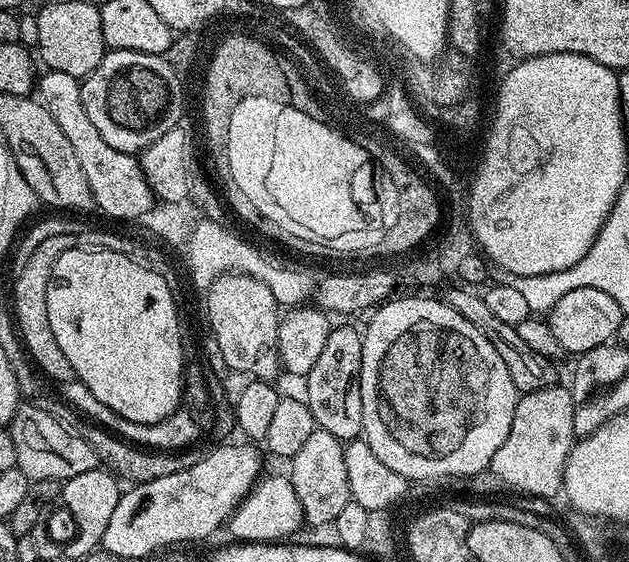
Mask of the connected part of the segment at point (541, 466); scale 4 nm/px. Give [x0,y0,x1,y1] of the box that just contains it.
[490,384,577,498]

